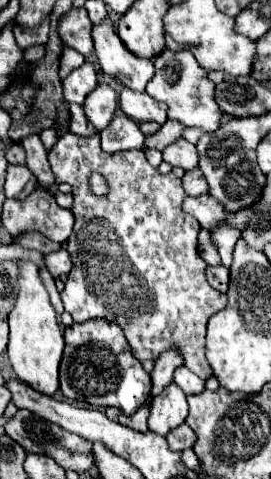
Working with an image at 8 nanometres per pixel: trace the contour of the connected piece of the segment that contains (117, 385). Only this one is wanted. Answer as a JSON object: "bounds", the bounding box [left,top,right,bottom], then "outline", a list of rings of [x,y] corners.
{"bounds":[59,319,151,415],"outline":[[[91,319],[65,329],[65,353],[59,369],[61,391],[67,399],[85,401],[95,407],[119,407],[125,415],[147,403],[151,391],[149,373],[133,357],[123,331],[113,321]]]}

